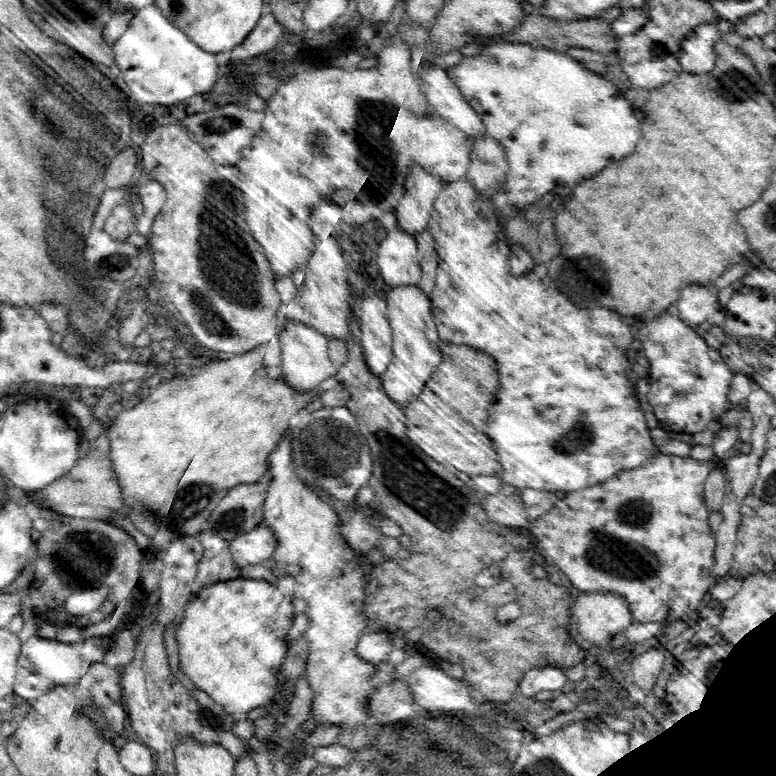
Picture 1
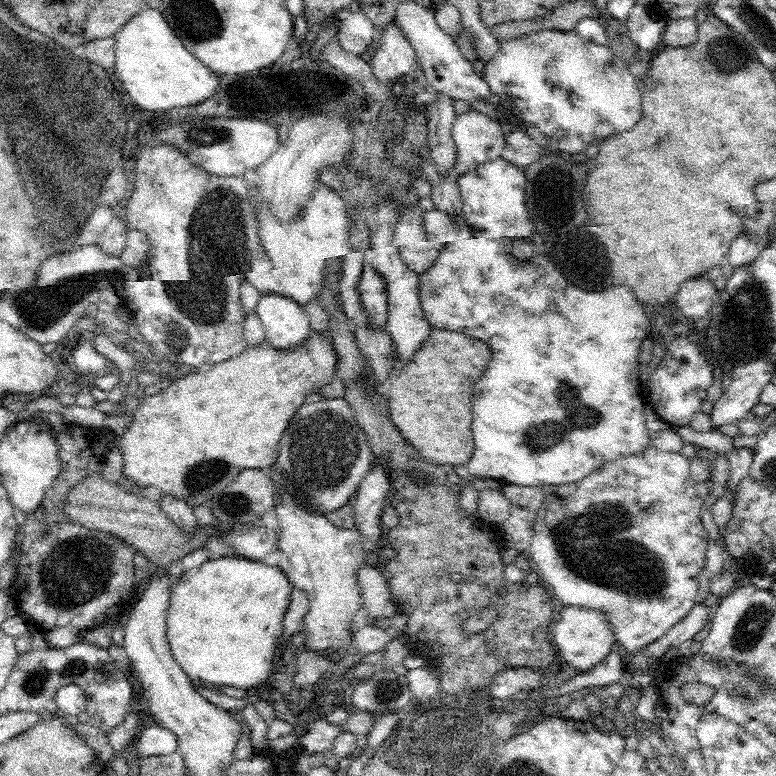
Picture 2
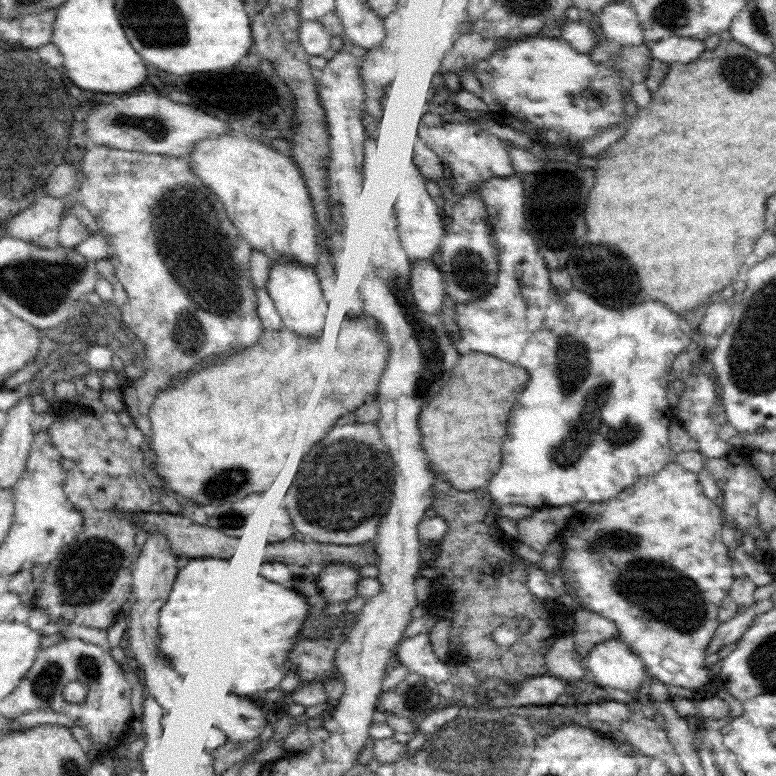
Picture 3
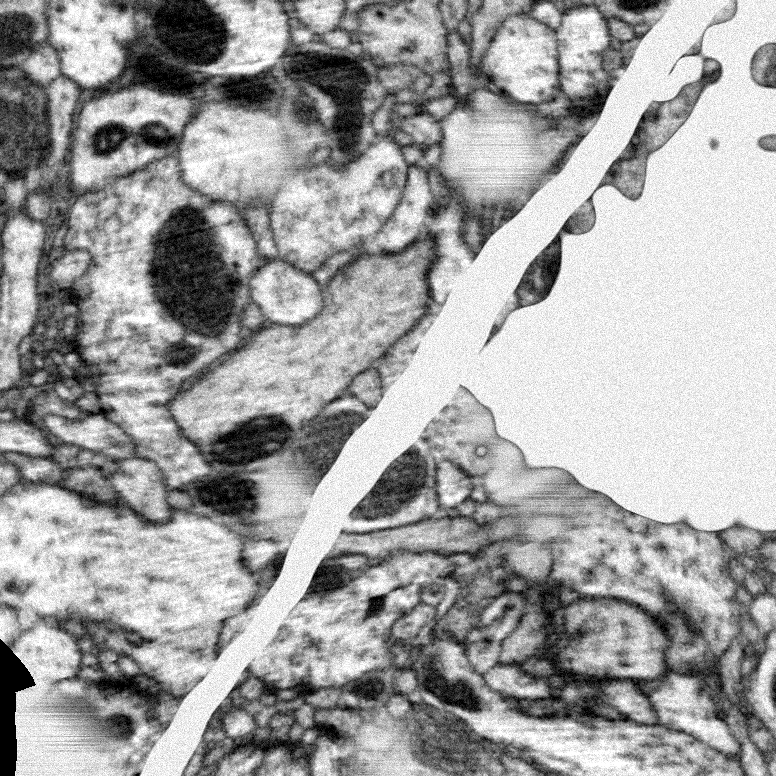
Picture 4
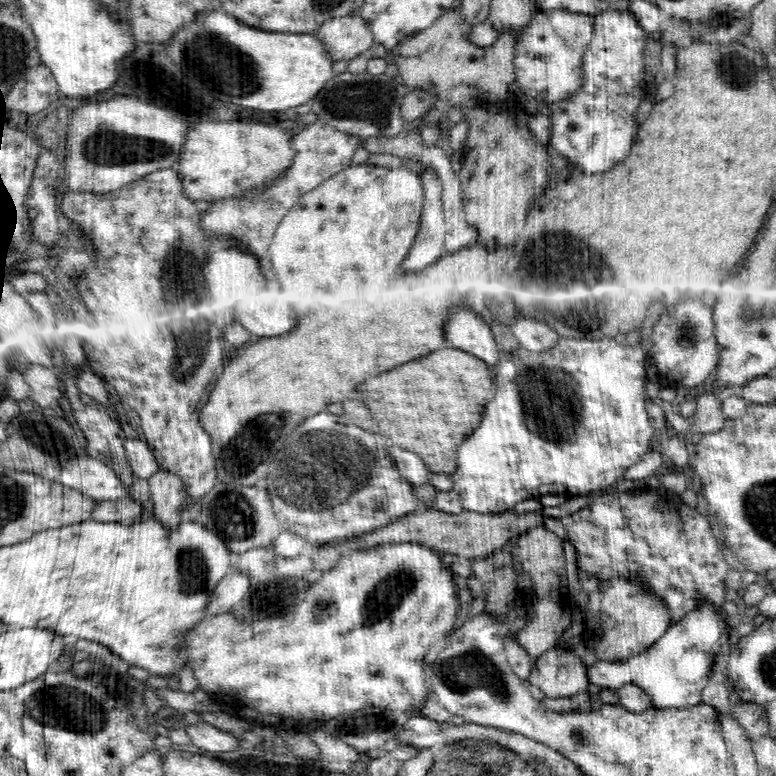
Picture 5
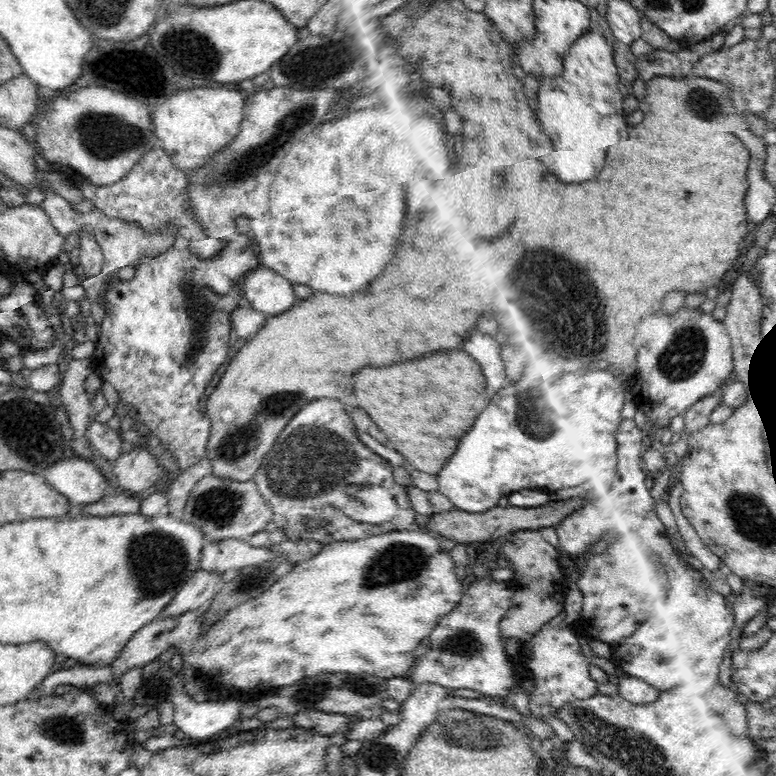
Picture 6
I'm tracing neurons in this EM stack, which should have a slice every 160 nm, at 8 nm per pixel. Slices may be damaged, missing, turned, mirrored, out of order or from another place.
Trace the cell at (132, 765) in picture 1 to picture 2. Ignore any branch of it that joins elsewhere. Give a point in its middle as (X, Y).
(155, 741)

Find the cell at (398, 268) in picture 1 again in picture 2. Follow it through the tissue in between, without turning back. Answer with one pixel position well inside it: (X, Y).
(447, 235)

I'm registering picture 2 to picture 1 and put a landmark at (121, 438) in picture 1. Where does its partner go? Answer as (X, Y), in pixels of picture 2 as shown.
(108, 446)

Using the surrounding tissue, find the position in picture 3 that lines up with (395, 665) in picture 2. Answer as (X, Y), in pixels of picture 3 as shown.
(429, 669)

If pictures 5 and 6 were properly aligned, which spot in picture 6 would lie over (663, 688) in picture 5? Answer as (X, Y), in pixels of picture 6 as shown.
(655, 671)

